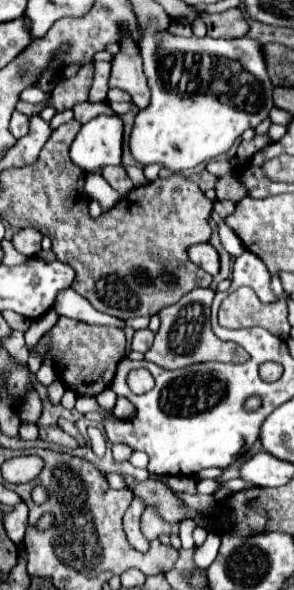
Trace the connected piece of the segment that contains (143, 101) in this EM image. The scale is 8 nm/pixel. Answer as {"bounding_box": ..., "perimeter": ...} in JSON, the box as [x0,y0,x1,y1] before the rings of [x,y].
{"bounding_box":[110,31,150,111],"perimeter":[[[122,31],[122,33],[124,33],[124,39],[122,39],[122,43],[120,43],[122,51],[120,51],[120,53],[116,55],[116,59],[112,61],[110,87],[120,87],[120,89],[128,91],[128,93],[132,95],[132,103],[142,111],[142,109],[146,109],[148,103],[150,103],[150,89],[148,89],[148,85],[146,85],[146,77],[144,77],[144,71],[142,71],[142,57],[138,55],[140,49],[136,47],[136,43],[132,43],[132,39],[126,37],[126,31]]]}

